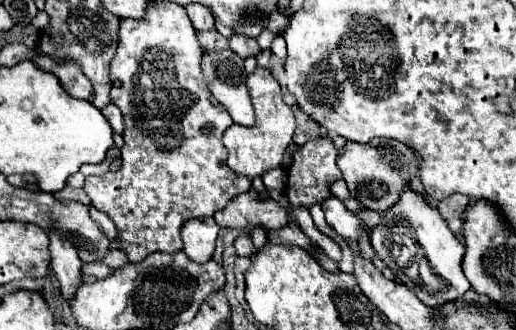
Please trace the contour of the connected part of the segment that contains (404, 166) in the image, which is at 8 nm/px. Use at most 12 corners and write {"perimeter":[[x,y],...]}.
{"perimeter":[[392,139],[346,141],[338,167],[354,199],[378,213],[418,175]]}

